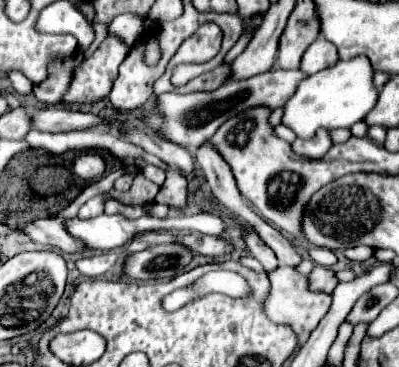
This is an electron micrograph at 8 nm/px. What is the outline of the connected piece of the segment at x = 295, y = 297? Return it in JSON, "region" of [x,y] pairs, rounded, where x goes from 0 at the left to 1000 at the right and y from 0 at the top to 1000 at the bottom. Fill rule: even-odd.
{"region":[[[697,725],[687,741],[672,747],[682,785],[677,785],[677,807],[662,823],[662,850],[682,877],[712,877],[727,883],[737,894],[737,905],[752,921],[752,943],[767,937],[777,905],[797,888],[797,877],[817,861],[822,839],[827,839],[827,801],[812,796],[782,796],[772,785],[772,757],[757,752],[747,736],[727,730],[727,725]]]}

